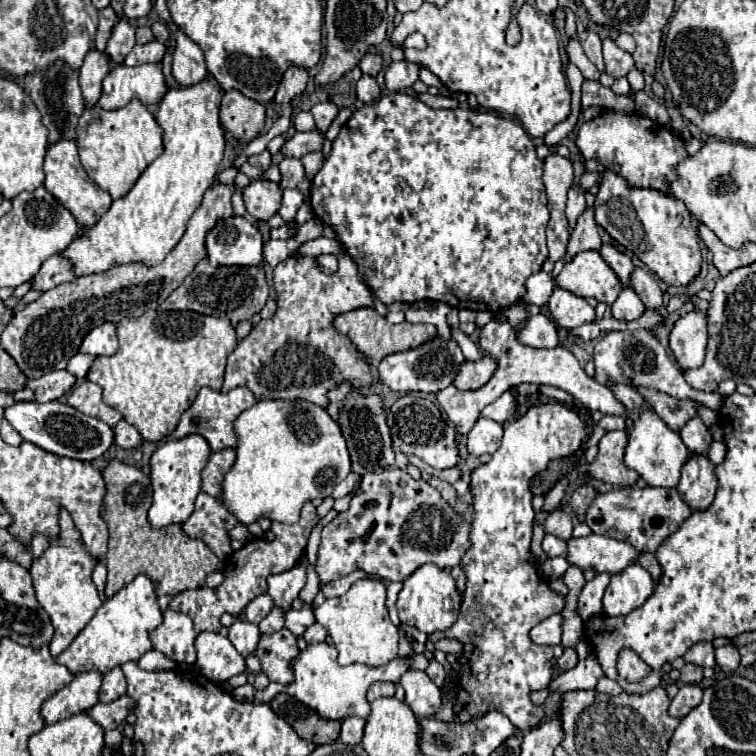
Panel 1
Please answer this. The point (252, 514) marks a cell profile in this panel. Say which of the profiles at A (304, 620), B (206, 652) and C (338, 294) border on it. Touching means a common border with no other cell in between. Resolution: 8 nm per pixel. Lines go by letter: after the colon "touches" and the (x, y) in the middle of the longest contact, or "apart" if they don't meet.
A: apart
B: apart
C: touches (293, 400)

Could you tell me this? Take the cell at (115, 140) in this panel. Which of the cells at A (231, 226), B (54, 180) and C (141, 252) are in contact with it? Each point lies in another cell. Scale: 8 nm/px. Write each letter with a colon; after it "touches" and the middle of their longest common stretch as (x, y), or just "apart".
A: apart
B: touches (88, 175)
C: touches (151, 162)

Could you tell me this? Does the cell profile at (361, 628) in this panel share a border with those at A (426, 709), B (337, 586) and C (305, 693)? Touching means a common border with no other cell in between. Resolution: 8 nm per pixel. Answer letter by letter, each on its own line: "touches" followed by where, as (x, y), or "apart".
A: apart
B: touches (350, 587)
C: touches (357, 662)

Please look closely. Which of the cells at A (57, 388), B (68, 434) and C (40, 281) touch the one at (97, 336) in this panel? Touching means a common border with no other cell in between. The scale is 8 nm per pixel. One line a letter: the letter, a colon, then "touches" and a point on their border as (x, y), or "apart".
A: apart
B: apart
C: apart

